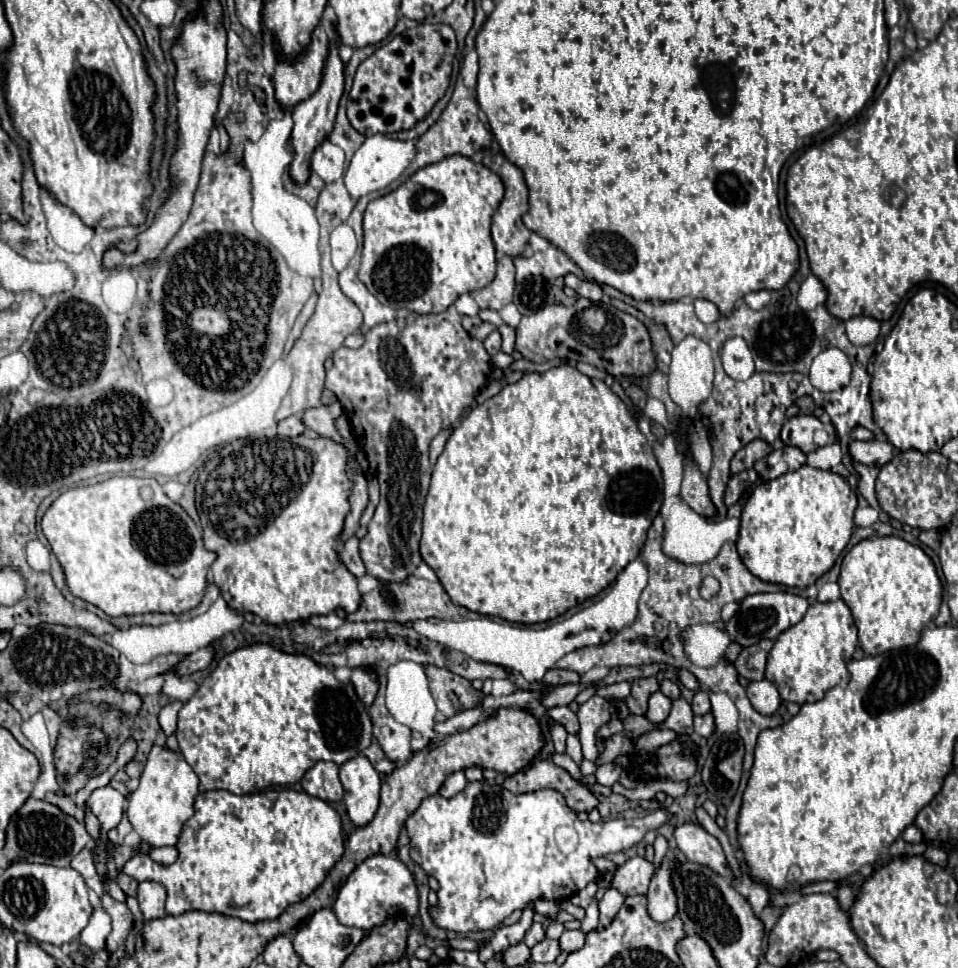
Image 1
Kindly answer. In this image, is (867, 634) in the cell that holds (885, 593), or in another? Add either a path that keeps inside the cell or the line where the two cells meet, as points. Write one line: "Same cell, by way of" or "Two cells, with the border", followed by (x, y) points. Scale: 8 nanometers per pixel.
Same cell, by way of (866, 604)

